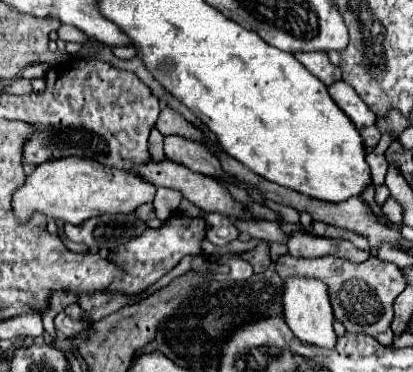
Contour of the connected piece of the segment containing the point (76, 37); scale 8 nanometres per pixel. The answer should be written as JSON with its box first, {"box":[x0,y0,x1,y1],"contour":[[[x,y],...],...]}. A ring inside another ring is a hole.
{"box":[59,24,87,44],"contour":[[[63,24],[63,26],[59,28],[59,38],[61,38],[63,42],[79,42],[79,44],[87,44],[87,36],[85,36],[79,28],[67,26],[67,24]]]}

